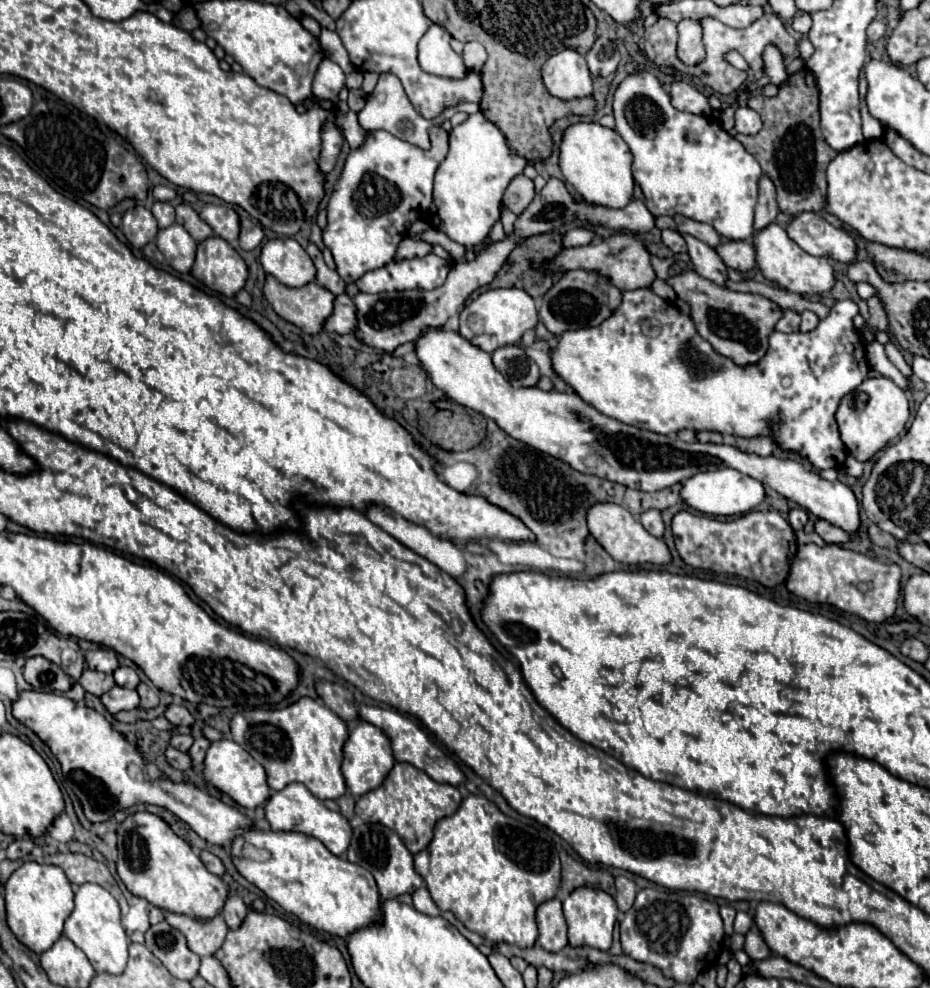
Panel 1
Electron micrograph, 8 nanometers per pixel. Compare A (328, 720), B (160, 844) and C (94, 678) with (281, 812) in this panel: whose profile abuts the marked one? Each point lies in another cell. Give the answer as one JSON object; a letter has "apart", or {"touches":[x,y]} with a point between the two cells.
{"A":{"touches":[303,785]},"B":"apart","C":"apart"}

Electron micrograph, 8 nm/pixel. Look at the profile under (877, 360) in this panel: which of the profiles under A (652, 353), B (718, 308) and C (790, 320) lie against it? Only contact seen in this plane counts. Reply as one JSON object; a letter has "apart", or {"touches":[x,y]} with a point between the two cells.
{"A":{"touches":[867,358]},"B":"apart","C":"apart"}

